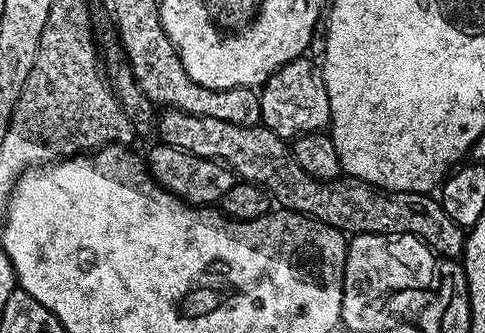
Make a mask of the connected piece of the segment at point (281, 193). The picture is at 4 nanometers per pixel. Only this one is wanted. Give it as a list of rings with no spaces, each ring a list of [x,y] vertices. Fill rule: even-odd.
[[[166,109],[157,120],[158,139],[173,148],[181,148],[197,157],[217,159],[232,168],[246,183],[259,184],[280,207],[301,216],[310,216],[343,234],[379,234],[380,236],[418,236],[442,258],[457,258],[464,253],[466,229],[460,228],[443,210],[436,195],[423,192],[389,192],[343,175],[335,142],[328,131],[308,132],[290,145],[265,125],[237,126],[222,119],[189,115]]]

